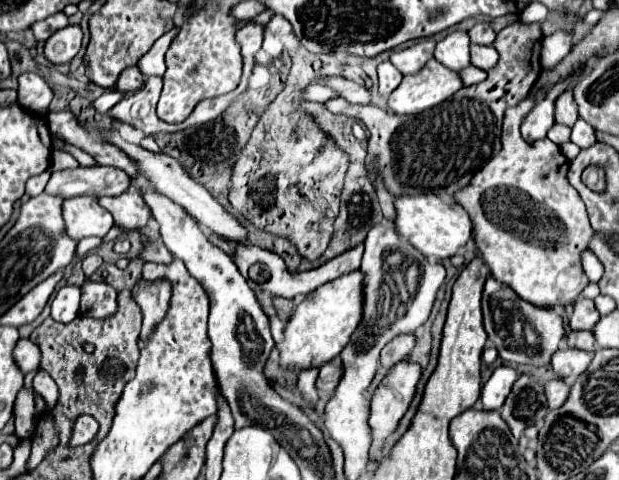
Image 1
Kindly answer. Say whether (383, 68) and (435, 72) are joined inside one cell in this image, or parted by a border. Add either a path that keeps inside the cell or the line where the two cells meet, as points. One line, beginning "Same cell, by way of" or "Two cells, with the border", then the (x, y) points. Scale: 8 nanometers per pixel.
Two cells, with the border (386, 99), (400, 85), (403, 75)

